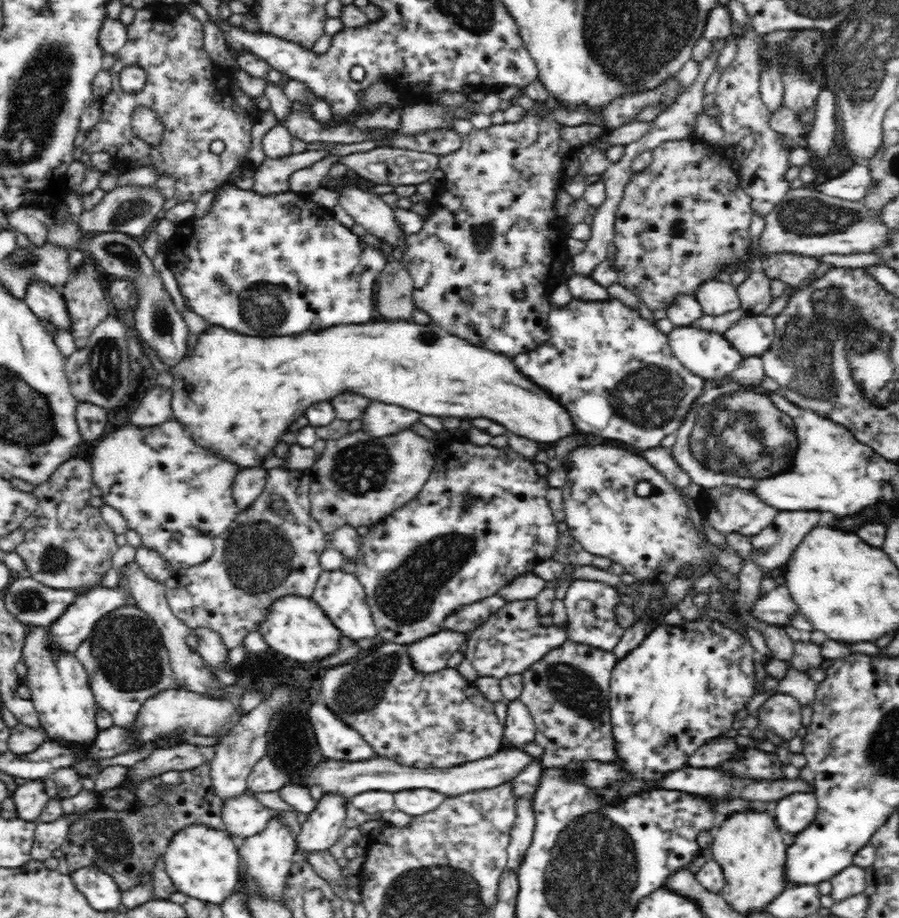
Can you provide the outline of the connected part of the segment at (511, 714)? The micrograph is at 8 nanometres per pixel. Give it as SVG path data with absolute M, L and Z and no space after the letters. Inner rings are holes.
M520 697L506 703L508 711L503 725L503 737L506 746L521 749L527 742L534 741L536 723L527 704Z

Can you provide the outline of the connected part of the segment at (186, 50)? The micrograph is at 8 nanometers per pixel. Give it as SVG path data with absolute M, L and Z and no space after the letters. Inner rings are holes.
M175 3L163 7L155 6L136 9L132 22L126 25L124 44L118 50L116 50L116 52L112 53L114 64L110 66L109 70L112 82L110 90L108 90L108 94L106 94L104 98L100 100L103 114L101 116L101 120L96 123L94 130L85 136L85 140L81 145L82 154L90 155L95 151L107 151L112 158L113 164L131 163L133 166L144 166L145 164L152 164L152 162L157 164L159 170L162 173L168 172L176 177L176 195L178 195L178 201L180 202L182 202L182 200L198 200L203 192L213 191L214 187L217 187L220 183L228 182L228 174L230 174L230 172L232 172L236 166L245 164L245 162L242 161L242 158L244 158L244 154L246 154L246 152L248 152L250 149L250 130L256 122L256 120L254 120L254 105L252 105L252 101L250 101L250 96L242 96L242 100L246 100L246 104L244 104L244 102L242 102L242 104L236 104L236 102L224 102L224 98L226 98L226 96L224 96L224 92L220 92L220 90L224 90L224 88L218 88L218 86L216 86L216 78L214 78L214 72L212 72L212 69L214 69L214 64L202 48L202 32L202 23L198 21L198 18L196 18L192 12L188 11L187 6L182 6ZM128 66L137 66L145 72L146 80L141 86L141 90L138 90L138 92L125 92L125 90L119 86L119 73L122 72L122 70L126 70ZM135 110L149 110L155 114L155 117L161 124L161 139L157 143L148 143L148 141L146 141L146 139L140 135L140 133L134 132L134 123L132 123L132 118L134 118ZM216 139L222 140L222 142L225 144L224 151L220 152L220 154L215 154L209 147L210 143Z

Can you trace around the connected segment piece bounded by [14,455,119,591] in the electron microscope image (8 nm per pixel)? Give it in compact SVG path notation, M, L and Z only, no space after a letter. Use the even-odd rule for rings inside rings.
M72 455L64 464L74 464L64 490L56 492L56 490L52 490L52 486L48 482L34 488L38 499L40 499L40 510L36 514L38 524L26 532L24 542L19 544L14 551L20 555L22 562L24 562L24 571L21 573L23 576L28 576L50 588L88 591L92 587L102 584L104 576L112 568L112 556L118 550L119 545L114 541L116 534L104 520L100 507L90 504L90 500L92 500L90 488L95 485L92 461L79 455Z

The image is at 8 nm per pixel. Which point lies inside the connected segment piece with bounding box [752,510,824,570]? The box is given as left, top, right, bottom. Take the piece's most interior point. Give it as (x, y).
(774, 546)

